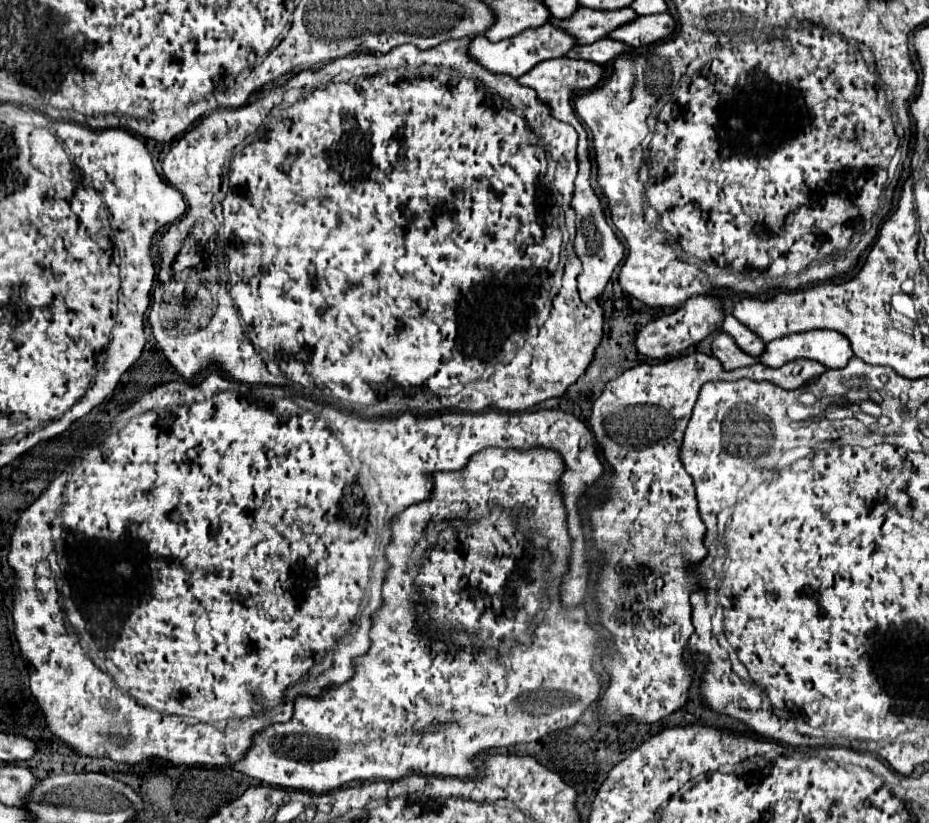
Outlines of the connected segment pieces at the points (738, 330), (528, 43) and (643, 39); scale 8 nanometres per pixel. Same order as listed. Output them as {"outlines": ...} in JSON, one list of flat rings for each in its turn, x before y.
{"outlines":[[[725,316,725,320,723,320,723,332,727,332,743,352,747,352,747,354,751,354,755,358,765,348,763,340,759,336,755,336,749,328,745,328,735,316]],[[543,24,539,28,523,30,523,34,503,38,499,42,489,42,485,36,475,36,469,44,469,56,475,62,479,62,483,68,491,70,493,74,507,74,511,78,519,78,521,74,531,70,535,64,549,60,549,58,563,56,571,46,575,46,575,40,569,34,561,32,553,24]],[[663,12,655,16,637,16,635,22,627,22,627,26,619,26,619,30,613,30,609,38,619,40,631,48,639,48,645,44,659,42,661,38,669,36,675,28,675,20]]]}

